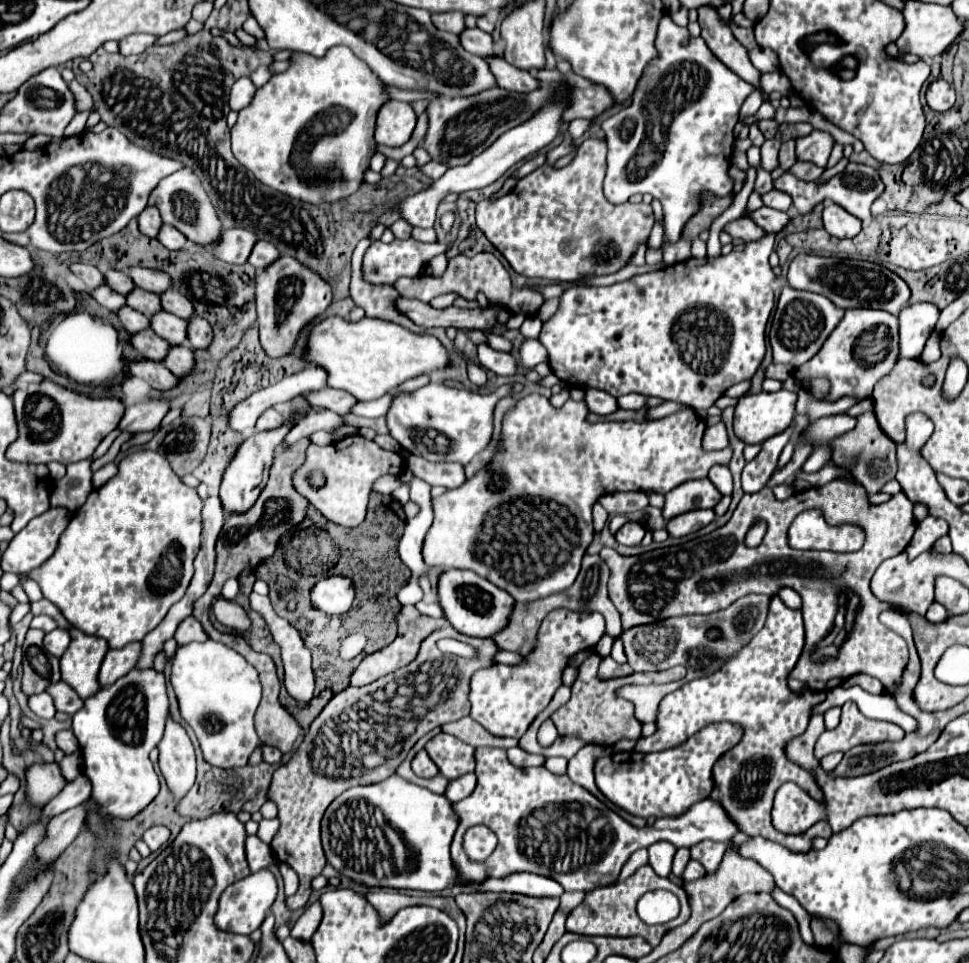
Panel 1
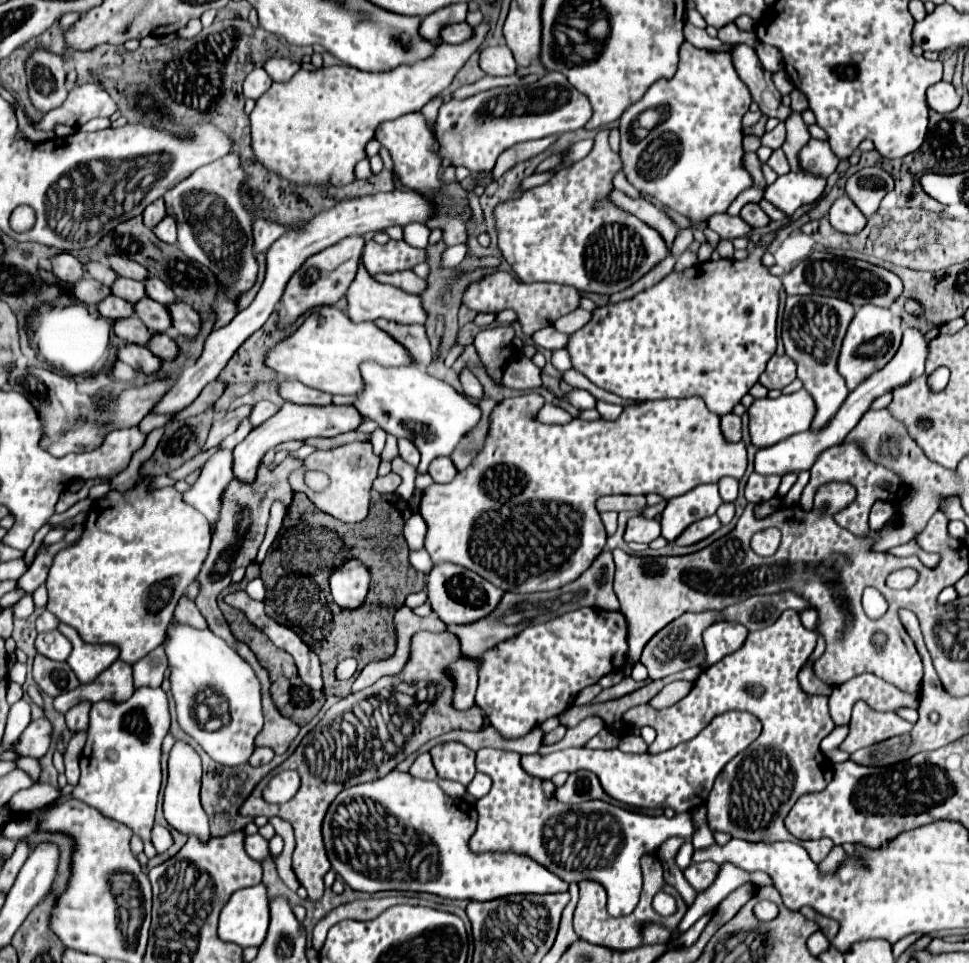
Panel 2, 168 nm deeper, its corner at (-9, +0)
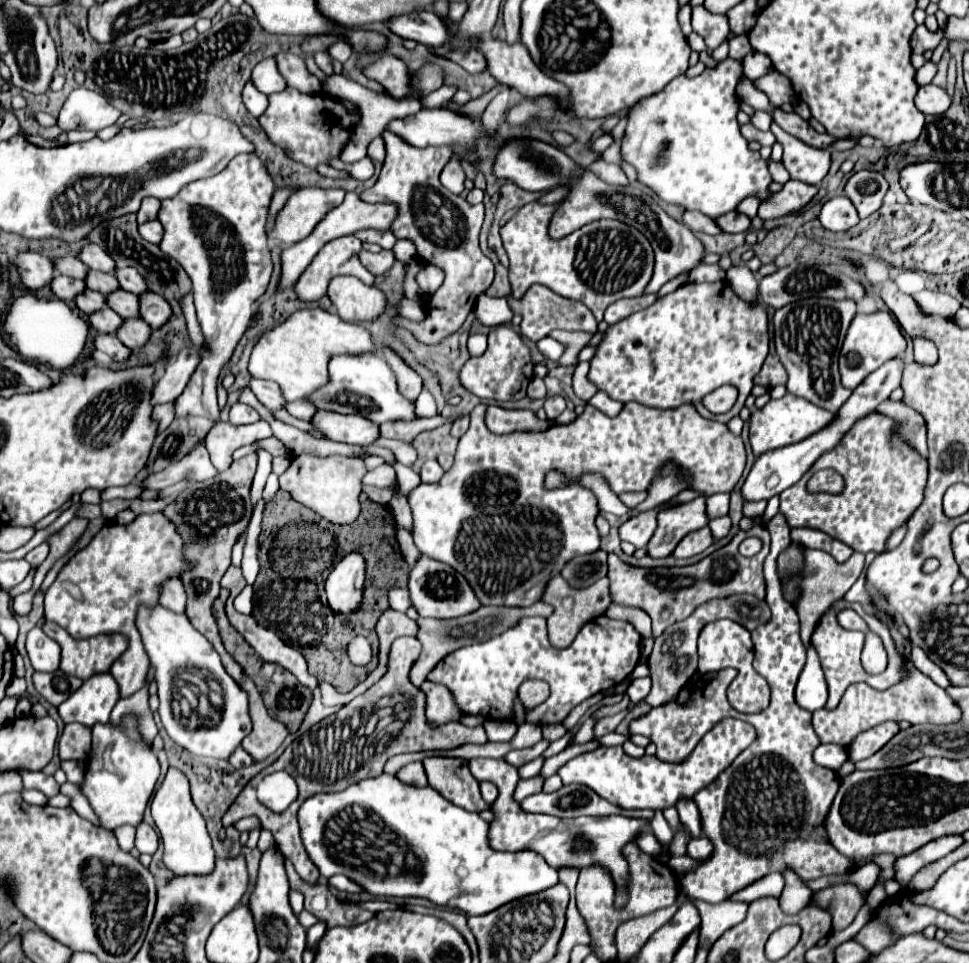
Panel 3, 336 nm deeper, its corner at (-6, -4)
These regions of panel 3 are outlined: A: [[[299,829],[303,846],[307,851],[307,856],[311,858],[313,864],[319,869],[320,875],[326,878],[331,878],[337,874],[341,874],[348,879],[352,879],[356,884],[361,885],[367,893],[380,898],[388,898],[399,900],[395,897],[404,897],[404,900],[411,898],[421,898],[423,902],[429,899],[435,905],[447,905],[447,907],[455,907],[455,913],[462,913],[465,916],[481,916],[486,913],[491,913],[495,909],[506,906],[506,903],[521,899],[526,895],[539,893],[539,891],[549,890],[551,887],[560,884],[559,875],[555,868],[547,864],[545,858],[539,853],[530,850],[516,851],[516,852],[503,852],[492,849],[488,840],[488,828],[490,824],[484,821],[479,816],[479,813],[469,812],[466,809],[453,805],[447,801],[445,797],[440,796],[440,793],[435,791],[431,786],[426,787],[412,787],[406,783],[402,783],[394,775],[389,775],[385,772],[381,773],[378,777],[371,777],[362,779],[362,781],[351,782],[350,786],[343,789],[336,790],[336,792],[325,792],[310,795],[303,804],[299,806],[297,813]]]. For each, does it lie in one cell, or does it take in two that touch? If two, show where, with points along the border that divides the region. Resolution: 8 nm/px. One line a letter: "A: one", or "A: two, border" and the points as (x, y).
A: one

